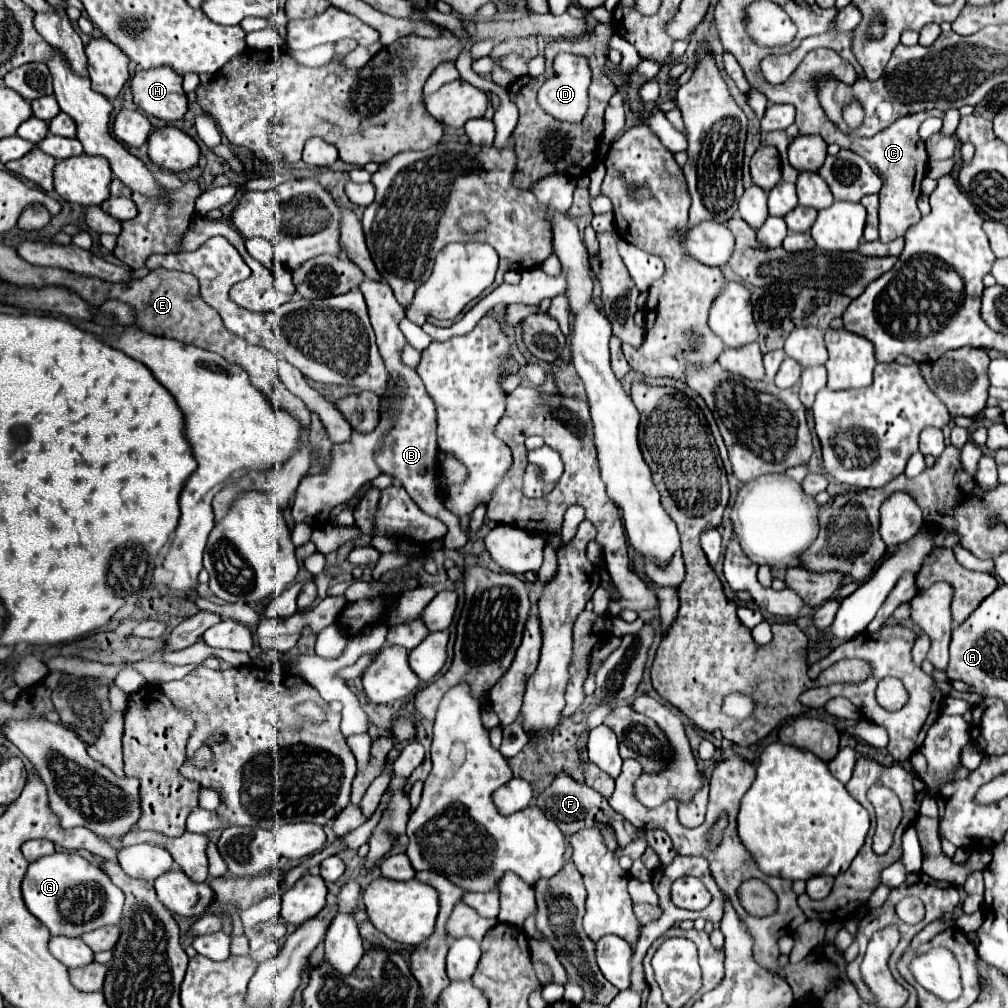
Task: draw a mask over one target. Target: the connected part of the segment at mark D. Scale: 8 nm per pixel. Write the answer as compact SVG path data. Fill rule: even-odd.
M559 52L553 62L553 76L539 88L539 106L553 118L561 122L581 122L587 112L587 90L591 84L591 68L585 56Z

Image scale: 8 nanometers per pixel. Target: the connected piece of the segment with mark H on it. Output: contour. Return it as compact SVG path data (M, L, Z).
M171 68L137 72L131 80L133 102L149 116L167 122L179 120L187 112L187 96L181 82L183 78L179 78L177 72L171 72Z

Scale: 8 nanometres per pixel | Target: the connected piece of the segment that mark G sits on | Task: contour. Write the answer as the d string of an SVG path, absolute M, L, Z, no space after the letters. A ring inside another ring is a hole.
M55 852L29 864L29 870L23 880L23 898L29 912L49 928L51 936L71 936L71 938L79 938L81 934L91 932L95 928L121 924L125 902L125 894L111 882L111 878L97 864L89 862L77 852Z

